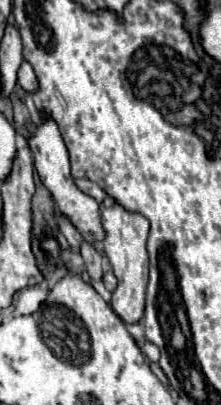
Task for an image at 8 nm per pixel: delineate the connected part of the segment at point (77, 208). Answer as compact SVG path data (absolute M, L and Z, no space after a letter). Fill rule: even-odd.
M47 118L35 134L31 134L29 138L29 148L33 152L33 162L35 162L35 170L39 172L41 176L41 182L49 188L53 200L55 200L55 206L71 220L71 224L79 230L79 234L91 242L91 244L99 244L103 242L103 224L101 224L101 216L99 216L99 202L91 196L87 196L85 192L81 192L73 178L71 178L71 164L69 164L69 152L63 144L63 138L55 126L55 122L51 118Z

